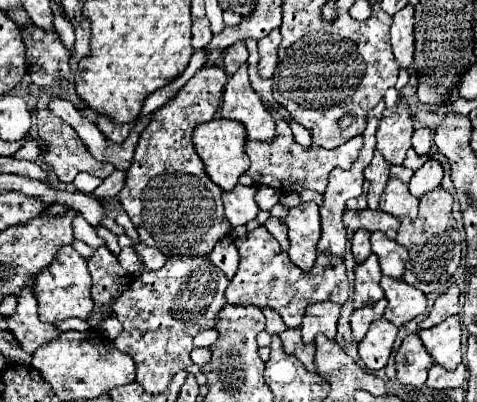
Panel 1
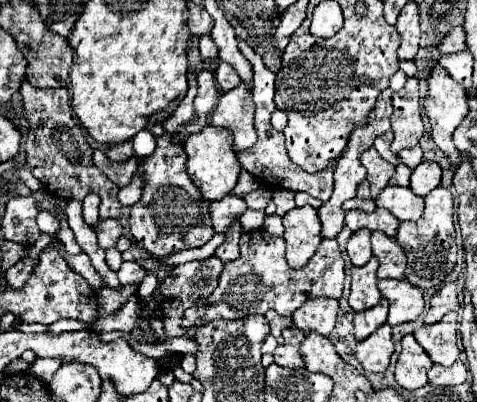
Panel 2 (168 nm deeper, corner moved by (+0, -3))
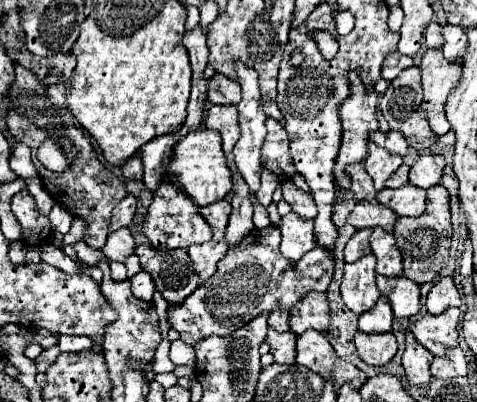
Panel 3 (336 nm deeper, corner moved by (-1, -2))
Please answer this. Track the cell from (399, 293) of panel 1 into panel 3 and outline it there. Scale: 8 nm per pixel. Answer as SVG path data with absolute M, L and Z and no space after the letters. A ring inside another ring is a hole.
M377 275L377 287L389 299L395 317L413 317L421 311L419 285L411 279Z

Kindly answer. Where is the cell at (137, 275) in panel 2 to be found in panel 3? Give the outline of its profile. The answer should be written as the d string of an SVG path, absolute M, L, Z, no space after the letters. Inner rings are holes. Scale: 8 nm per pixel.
M139 271L137 275L133 275L131 279L131 289L133 289L133 295L137 295L137 299L143 299L143 301L151 301L153 297L153 279L147 271Z

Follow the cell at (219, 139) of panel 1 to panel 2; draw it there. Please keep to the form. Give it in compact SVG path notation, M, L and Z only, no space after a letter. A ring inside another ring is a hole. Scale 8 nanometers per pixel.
M206 126L202 132L186 138L184 150L188 156L188 160L186 160L188 176L192 178L192 182L196 184L196 188L202 192L202 196L206 200L214 202L214 200L220 200L232 192L242 168L240 168L240 162L236 158L236 152L232 150L232 136L228 134L226 128Z

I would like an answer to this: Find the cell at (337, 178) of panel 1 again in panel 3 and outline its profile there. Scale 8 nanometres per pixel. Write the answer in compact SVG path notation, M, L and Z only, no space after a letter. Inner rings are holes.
M349 75L349 81L353 83L353 95L349 95L349 99L345 99L345 103L341 107L341 123L343 123L343 139L341 139L341 151L335 163L335 181L337 187L347 193L351 187L351 179L349 175L343 171L347 165L353 163L361 163L367 157L367 143L369 143L369 135L375 133L379 129L379 121L377 121L377 93L367 93L363 83L357 79L357 75Z

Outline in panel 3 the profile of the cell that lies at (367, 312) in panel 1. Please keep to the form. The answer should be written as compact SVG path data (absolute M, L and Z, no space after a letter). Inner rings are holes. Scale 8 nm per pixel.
M379 297L377 305L359 315L359 331L363 333L387 333L391 331L391 305L389 299Z

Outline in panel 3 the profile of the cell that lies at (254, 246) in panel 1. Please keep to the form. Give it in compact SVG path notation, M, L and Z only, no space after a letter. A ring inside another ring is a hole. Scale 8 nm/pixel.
M269 225L265 229L251 231L237 247L229 249L209 283L195 289L181 307L167 311L169 325L179 331L181 341L191 345L209 335L231 335L263 311L271 313L277 307L289 311L309 291L327 291L335 269L333 251L315 247L305 253L303 259L292 262L279 253L279 243L281 231Z

